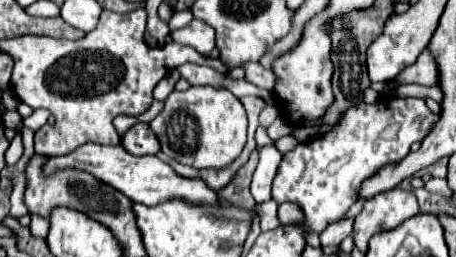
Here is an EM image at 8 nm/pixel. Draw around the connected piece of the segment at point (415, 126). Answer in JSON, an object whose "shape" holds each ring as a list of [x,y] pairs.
{"shape":[[[382,98],[378,104],[364,104],[360,102],[354,108],[348,108],[340,124],[334,126],[334,132],[316,138],[308,144],[296,146],[292,152],[282,156],[282,164],[278,166],[276,178],[274,178],[274,188],[272,188],[272,198],[276,202],[296,202],[302,206],[306,214],[304,230],[314,230],[322,232],[328,224],[338,222],[348,208],[356,202],[358,188],[360,184],[370,178],[372,174],[378,172],[378,168],[398,162],[408,154],[408,148],[414,142],[422,142],[438,122],[438,116],[424,106],[422,98]]]}

